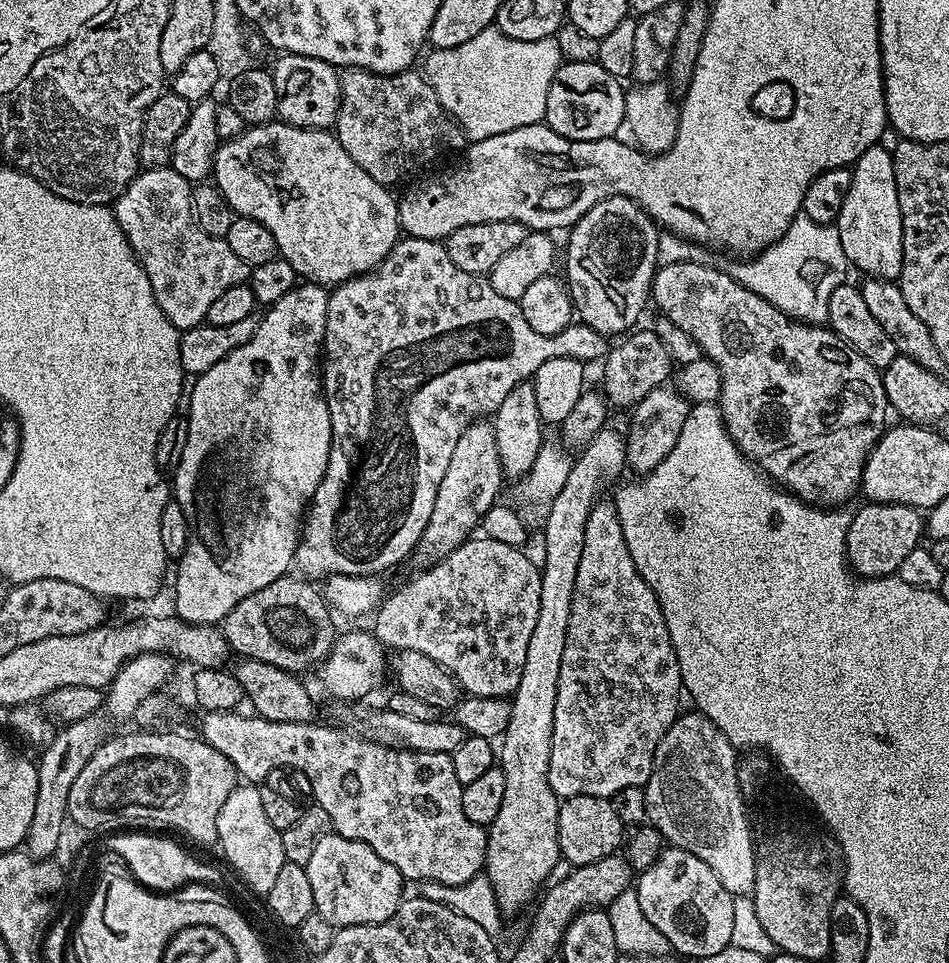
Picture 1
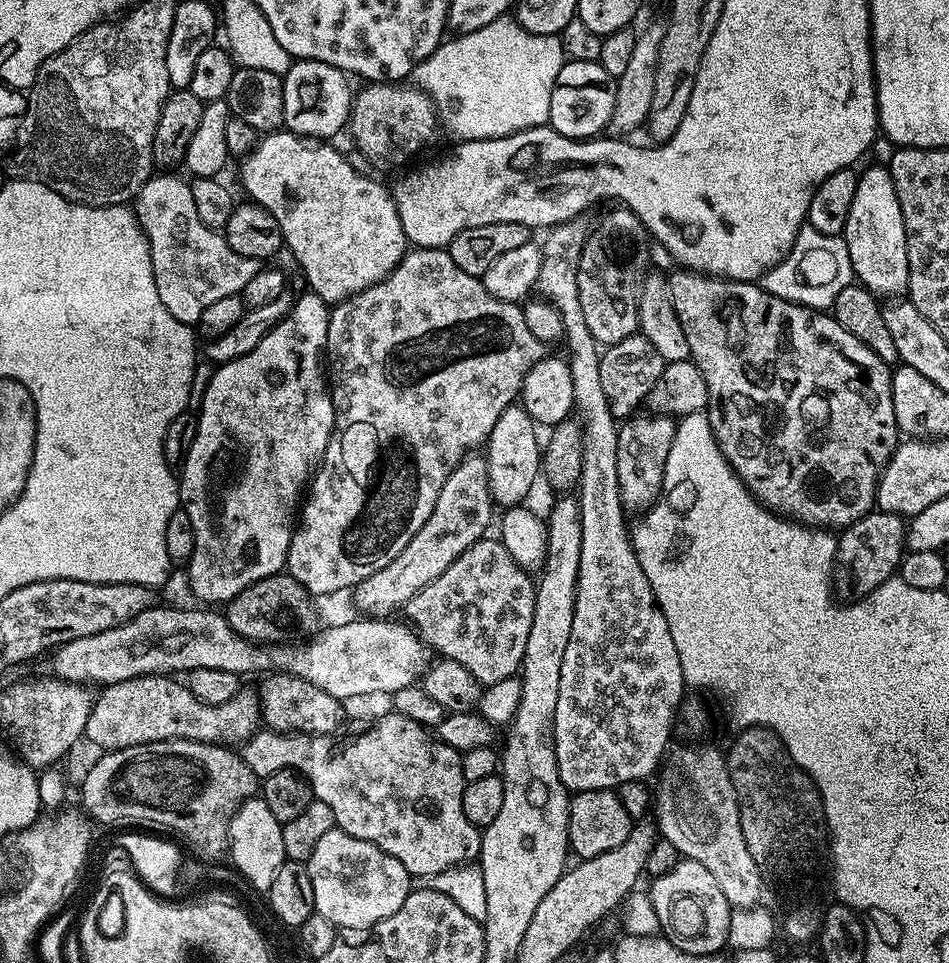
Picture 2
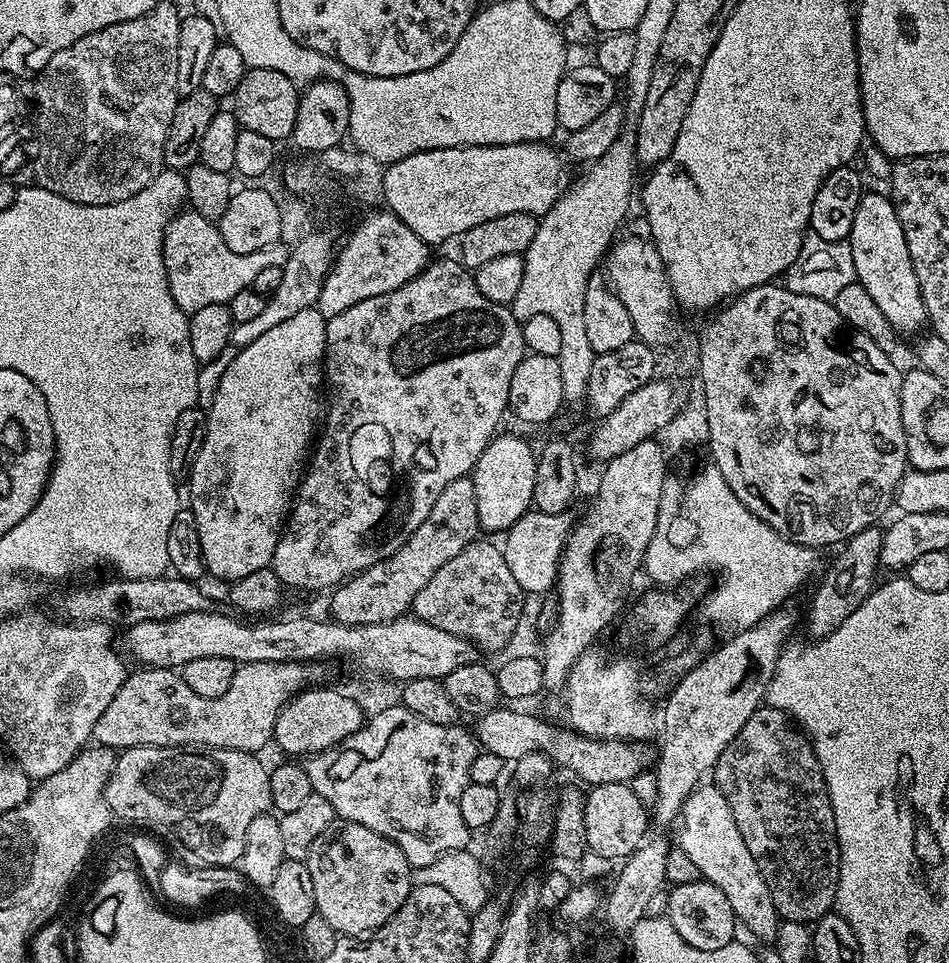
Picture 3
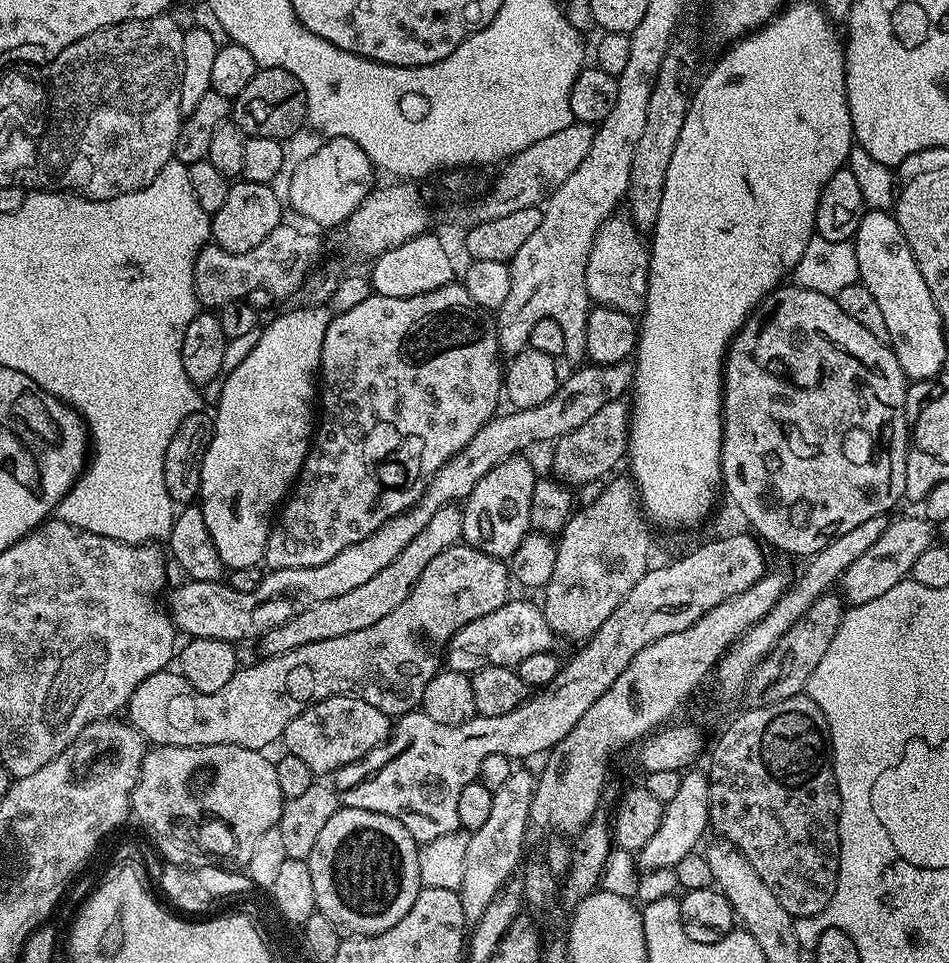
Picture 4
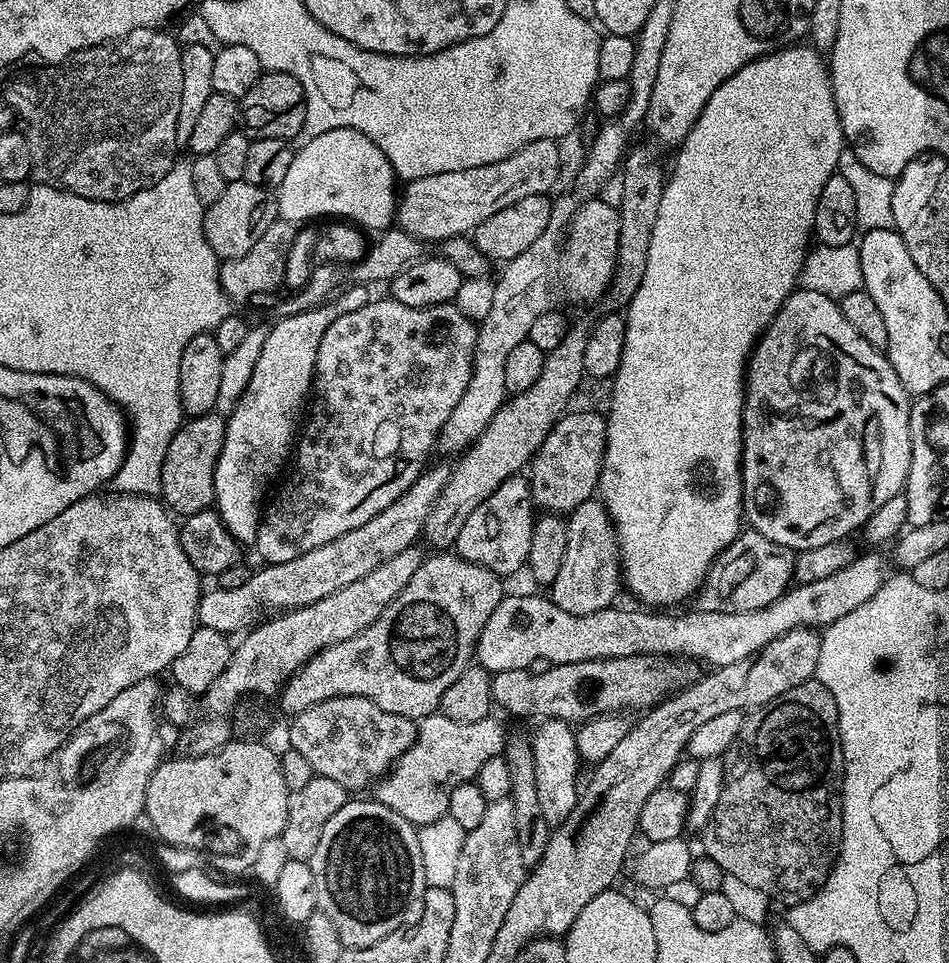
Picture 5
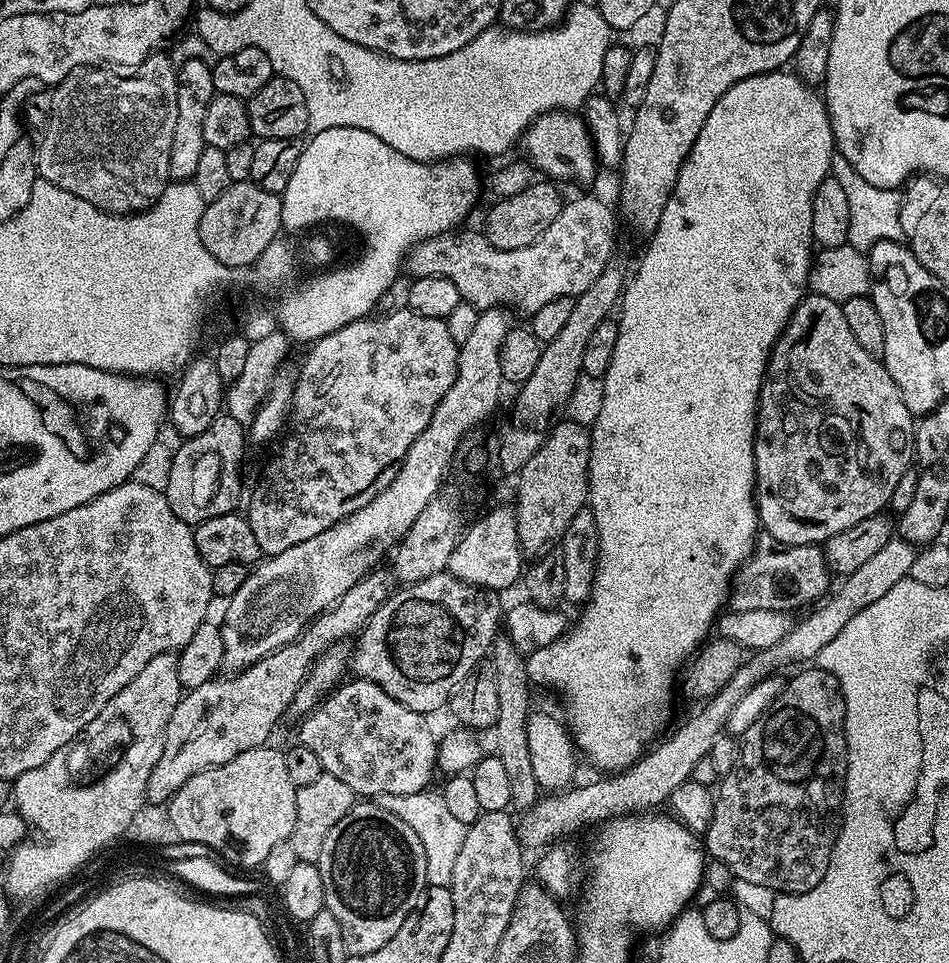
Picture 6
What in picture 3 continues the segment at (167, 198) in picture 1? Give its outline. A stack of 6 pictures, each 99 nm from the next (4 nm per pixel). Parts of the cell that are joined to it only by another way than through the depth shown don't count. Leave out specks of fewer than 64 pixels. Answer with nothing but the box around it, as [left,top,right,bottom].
[164,210,289,314]

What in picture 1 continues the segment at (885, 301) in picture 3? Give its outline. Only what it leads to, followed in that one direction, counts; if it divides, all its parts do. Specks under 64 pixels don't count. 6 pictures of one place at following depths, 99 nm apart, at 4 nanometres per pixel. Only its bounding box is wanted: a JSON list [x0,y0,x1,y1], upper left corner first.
[834,143,902,281]

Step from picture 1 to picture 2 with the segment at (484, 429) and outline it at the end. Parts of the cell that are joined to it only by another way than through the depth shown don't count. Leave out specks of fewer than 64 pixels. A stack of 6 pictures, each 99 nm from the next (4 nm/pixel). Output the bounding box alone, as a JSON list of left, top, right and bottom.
[351,454,494,618]

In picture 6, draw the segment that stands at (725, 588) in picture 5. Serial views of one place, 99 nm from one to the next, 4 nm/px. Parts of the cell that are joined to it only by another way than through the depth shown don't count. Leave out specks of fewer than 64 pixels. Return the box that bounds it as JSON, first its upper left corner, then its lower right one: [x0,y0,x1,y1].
[731,535,830,614]

